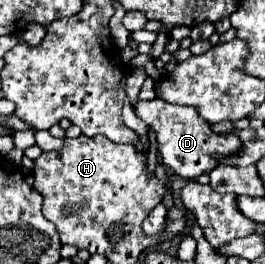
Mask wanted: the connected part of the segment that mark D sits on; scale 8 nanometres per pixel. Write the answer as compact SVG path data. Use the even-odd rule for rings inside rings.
M154 98L150 102L138 102L134 106L134 112L156 132L158 150L162 154L164 166L172 170L174 174L192 180L200 174L210 174L212 168L216 168L218 158L216 156L228 156L240 152L240 138L234 134L216 134L212 132L210 124L196 114L196 108L190 106L172 106L160 98Z

